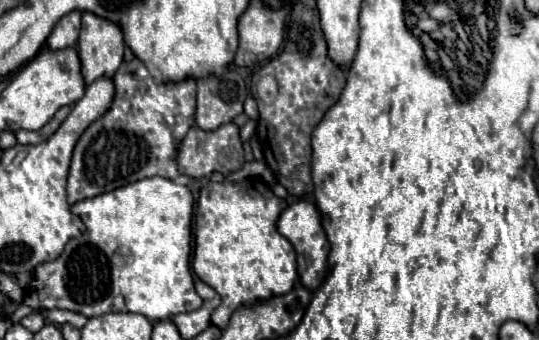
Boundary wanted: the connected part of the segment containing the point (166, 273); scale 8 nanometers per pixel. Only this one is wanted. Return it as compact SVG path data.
M162 176L144 178L74 204L72 212L78 214L86 226L86 242L68 242L56 260L38 264L28 288L24 288L22 304L34 310L70 310L88 318L108 312L134 312L148 320L164 320L200 308L202 298L196 294L190 274L192 208L194 198L190 188Z

